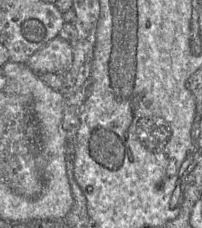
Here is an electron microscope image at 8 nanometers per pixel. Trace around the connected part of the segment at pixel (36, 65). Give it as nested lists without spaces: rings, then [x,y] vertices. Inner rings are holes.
[[[57,36],[34,53],[26,63],[37,75],[44,73],[65,74],[72,66],[72,52],[71,44]]]

